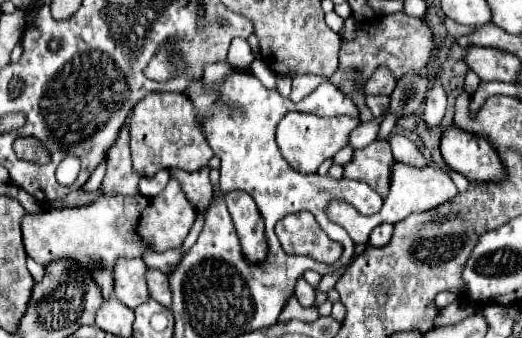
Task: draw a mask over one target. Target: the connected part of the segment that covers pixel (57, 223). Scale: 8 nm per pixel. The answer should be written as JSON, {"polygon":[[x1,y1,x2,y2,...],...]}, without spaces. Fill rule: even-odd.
{"polygon":[[170,180,156,198,146,196,100,196,78,208,64,208,24,216,24,246,30,258,40,264,54,260,72,260,86,268,102,290,104,300,112,298,114,264,118,258,142,258,146,250,166,252,180,248,196,218,176,180]]}

